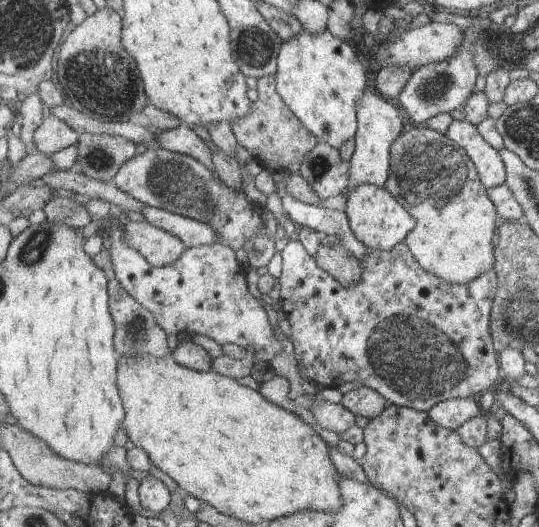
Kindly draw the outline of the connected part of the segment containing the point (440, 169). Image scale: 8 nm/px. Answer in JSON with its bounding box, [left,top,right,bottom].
[386,123,501,286]

